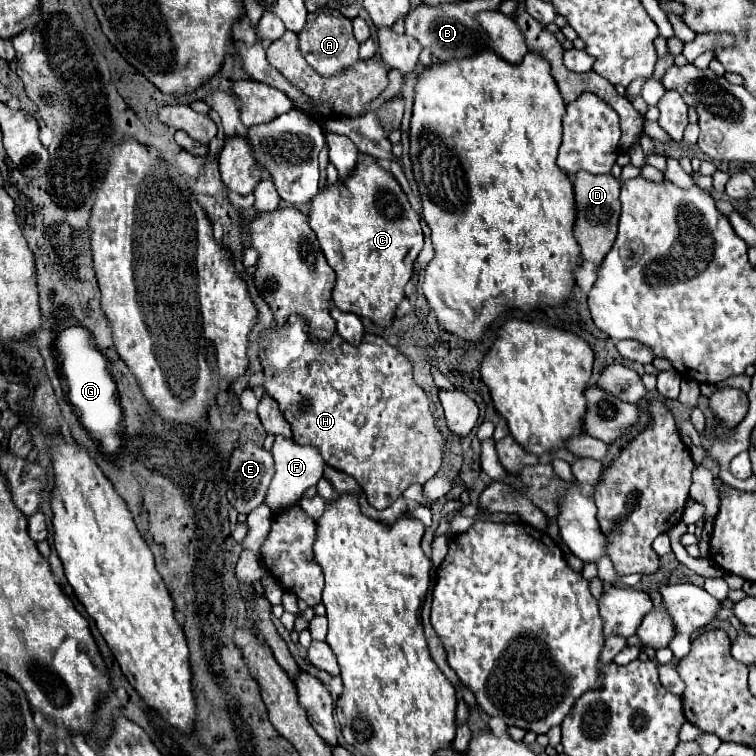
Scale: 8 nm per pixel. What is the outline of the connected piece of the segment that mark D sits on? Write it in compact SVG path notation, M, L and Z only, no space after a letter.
M578 171L572 175L574 195L576 195L576 225L574 225L574 237L582 251L582 261L594 261L596 267L600 267L604 255L612 249L612 243L616 239L618 229L618 217L620 217L620 181L612 175L592 175L588 171Z

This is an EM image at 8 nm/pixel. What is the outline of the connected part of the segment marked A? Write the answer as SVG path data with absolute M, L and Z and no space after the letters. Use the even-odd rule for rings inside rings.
M320 9L316 13L308 13L306 27L298 35L298 41L300 41L300 51L302 51L304 59L322 77L340 75L358 61L358 43L356 43L356 39L352 39L352 23L348 19L344 19L344 15L340 15L338 11Z

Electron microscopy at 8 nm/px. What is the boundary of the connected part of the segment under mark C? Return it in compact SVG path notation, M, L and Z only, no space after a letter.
M362 155L358 159L356 169L346 181L326 185L324 191L320 191L312 199L310 227L318 237L326 261L336 271L336 285L332 293L334 305L340 311L354 313L358 317L368 317L378 327L388 327L394 319L398 305L404 299L404 285L410 281L412 265L424 245L418 215L410 207L398 181L390 173L386 173L372 157Z

